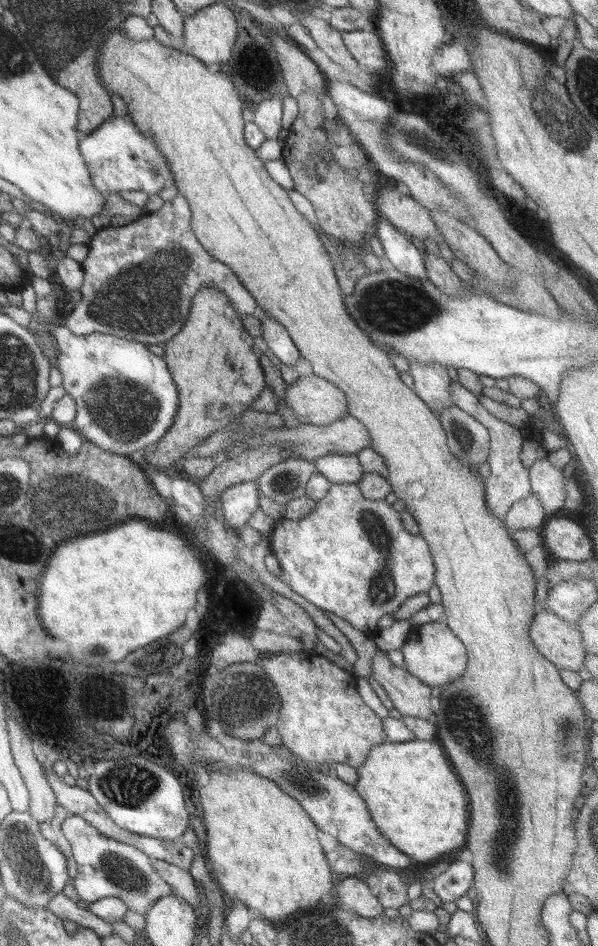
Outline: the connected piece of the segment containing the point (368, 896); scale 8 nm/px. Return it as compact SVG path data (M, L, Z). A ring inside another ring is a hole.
M359 876L338 877L334 886L336 898L333 899L333 904L336 906L350 908L366 919L374 919L384 914L385 907Z

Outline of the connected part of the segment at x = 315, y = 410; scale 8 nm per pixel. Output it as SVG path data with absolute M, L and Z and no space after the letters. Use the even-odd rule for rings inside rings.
M313 374L300 376L296 382L288 385L284 398L277 398L277 414L281 406L290 409L300 423L310 425L330 425L349 415L346 396L334 384Z

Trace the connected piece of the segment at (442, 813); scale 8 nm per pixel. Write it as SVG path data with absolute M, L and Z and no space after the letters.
M414 738L408 742L384 742L370 748L368 758L358 768L356 791L360 793L374 816L378 830L390 838L390 842L400 852L410 856L414 862L428 863L440 860L444 856L458 853L465 848L466 832L468 832L468 792L460 778L456 776L454 767L438 742L426 742Z

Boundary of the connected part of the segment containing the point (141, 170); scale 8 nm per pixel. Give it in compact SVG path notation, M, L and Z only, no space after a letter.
M130 114L115 116L100 124L79 141L78 149L84 157L84 163L92 175L92 183L107 198L111 192L142 191L145 194L157 194L162 188L174 184L174 176L164 154L156 148L152 136L146 136L136 128Z

